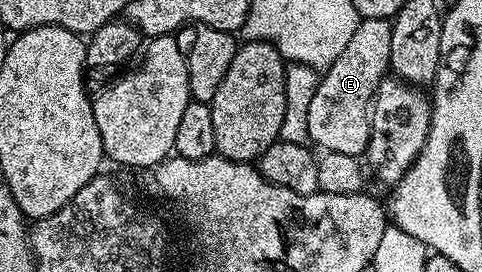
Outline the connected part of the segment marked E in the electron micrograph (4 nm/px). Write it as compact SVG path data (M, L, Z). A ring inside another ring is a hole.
M364 18L357 24L357 32L353 32L345 52L341 52L341 56L337 56L337 60L322 71L308 112L308 136L320 151L345 152L345 156L354 158L366 155L371 131L371 103L375 100L377 88L388 77L391 69L390 43L391 22L388 19Z

